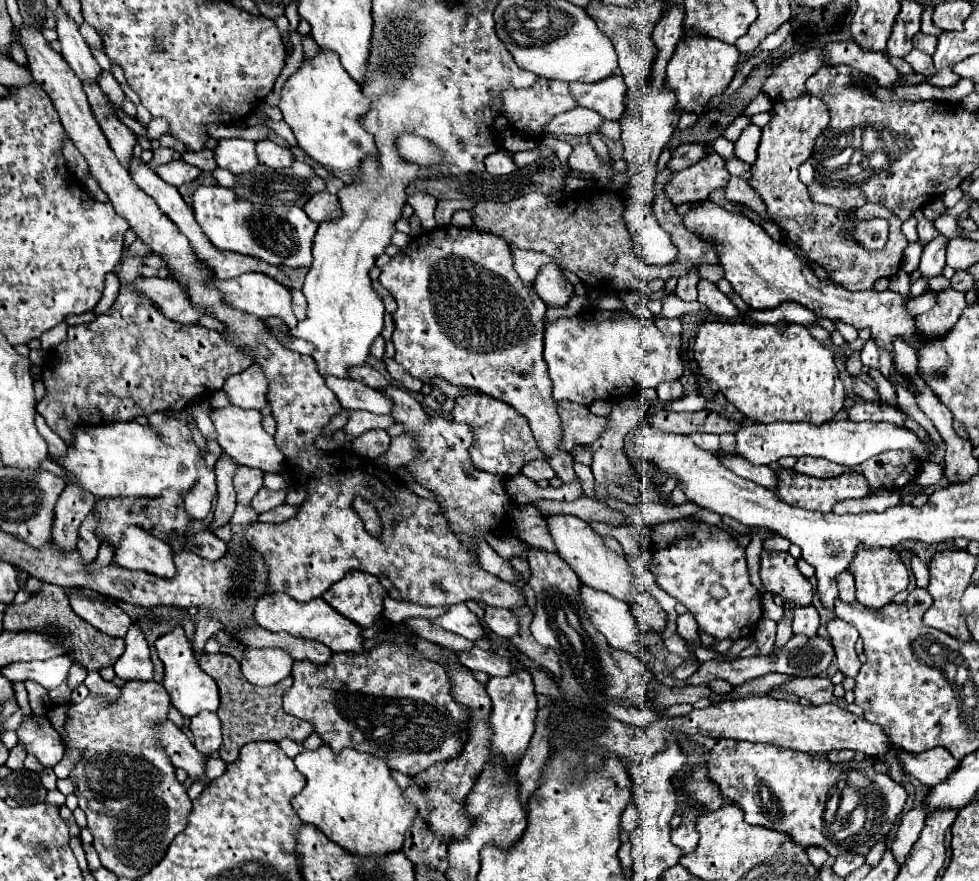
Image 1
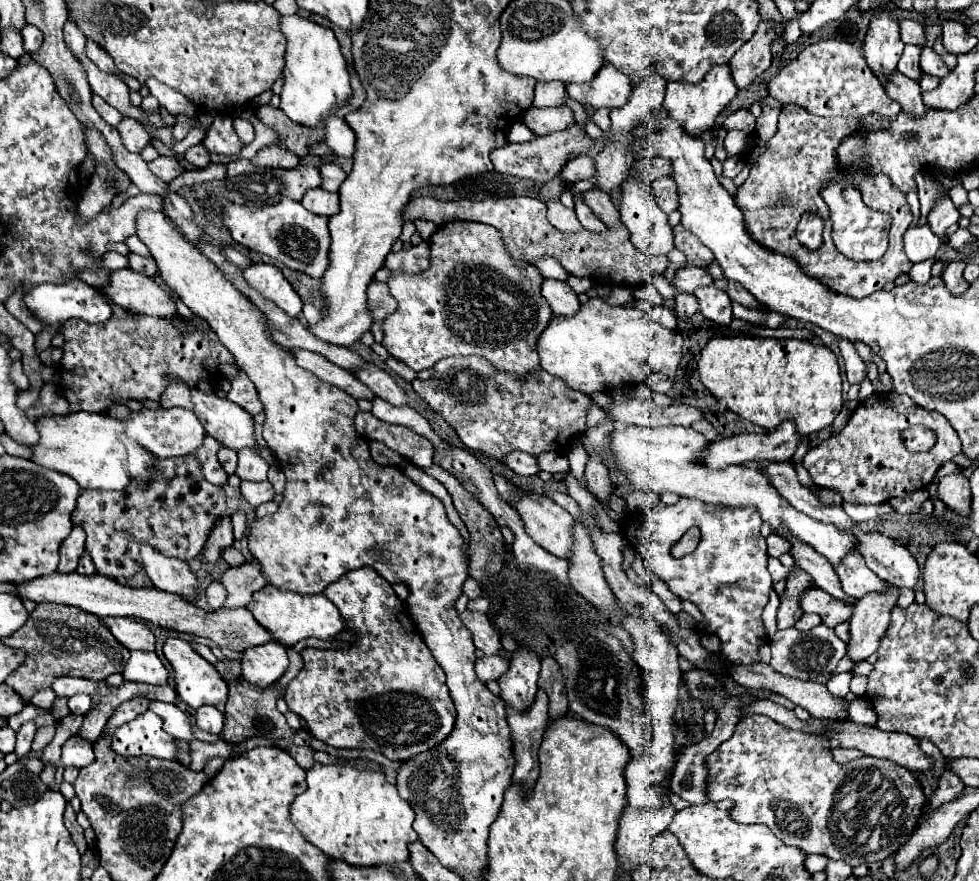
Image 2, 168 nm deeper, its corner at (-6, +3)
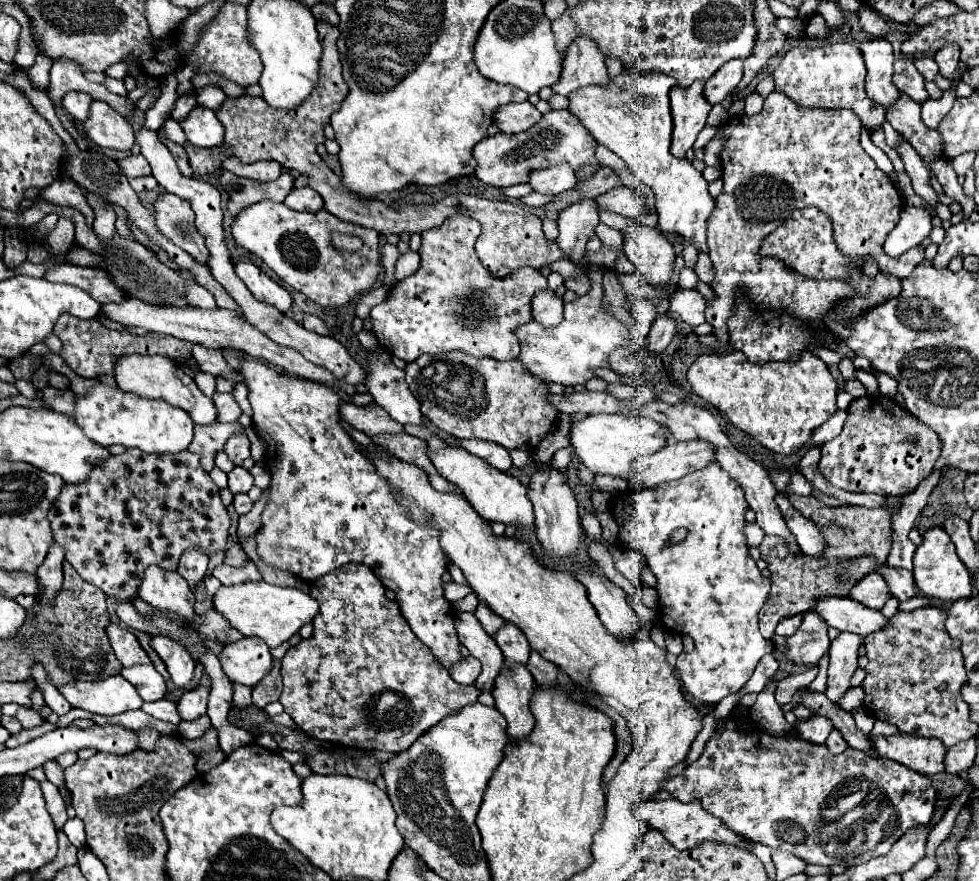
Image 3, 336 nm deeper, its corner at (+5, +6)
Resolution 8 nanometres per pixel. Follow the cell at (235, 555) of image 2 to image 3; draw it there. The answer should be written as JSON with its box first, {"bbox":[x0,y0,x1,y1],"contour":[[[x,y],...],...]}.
{"bbox":[225,543,249,567],"contour":[[[235,543],[231,549],[225,551],[225,563],[233,565],[233,567],[243,567],[249,561],[249,557],[245,555],[245,551],[241,549],[239,543]]]}

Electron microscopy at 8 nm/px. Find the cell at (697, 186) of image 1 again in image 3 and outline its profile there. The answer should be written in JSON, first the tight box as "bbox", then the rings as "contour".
{"bbox":[595,187,645,219],"contour":[[[617,187],[617,189],[611,189],[603,195],[599,195],[595,199],[597,203],[597,209],[599,211],[611,211],[611,213],[619,213],[623,217],[631,217],[631,219],[637,219],[641,217],[645,211],[645,205],[643,205],[643,197],[641,197],[641,191],[639,189],[631,189],[631,187]]]}

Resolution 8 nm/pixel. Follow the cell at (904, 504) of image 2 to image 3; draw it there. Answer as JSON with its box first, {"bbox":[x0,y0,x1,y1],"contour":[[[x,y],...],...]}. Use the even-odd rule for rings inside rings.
{"bbox":[759,495,891,639],"contour":[[[791,495],[787,499],[791,505],[795,505],[795,509],[799,509],[799,513],[803,513],[803,517],[815,521],[815,525],[823,529],[829,547],[823,557],[807,557],[805,553],[801,553],[801,557],[795,557],[795,553],[791,553],[787,545],[779,541],[779,537],[763,537],[759,551],[761,559],[767,561],[767,569],[771,571],[773,581],[769,599],[759,613],[759,629],[765,639],[771,639],[775,635],[775,627],[781,619],[811,611],[815,607],[815,601],[823,597],[847,597],[847,593],[851,593],[851,585],[855,585],[859,577],[873,573],[879,565],[883,565],[891,551],[891,521],[885,509],[867,509],[861,505],[829,507],[813,495]],[[835,523],[839,529],[827,529],[827,525]]]}

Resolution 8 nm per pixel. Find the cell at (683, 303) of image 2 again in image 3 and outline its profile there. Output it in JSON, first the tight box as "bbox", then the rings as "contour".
{"bbox":[647,313,675,355],"contour":[[[667,313],[659,315],[653,321],[651,331],[649,331],[649,339],[647,339],[647,349],[651,349],[651,355],[663,353],[669,347],[673,335],[675,335],[675,323],[673,323],[673,319],[669,319]]]}

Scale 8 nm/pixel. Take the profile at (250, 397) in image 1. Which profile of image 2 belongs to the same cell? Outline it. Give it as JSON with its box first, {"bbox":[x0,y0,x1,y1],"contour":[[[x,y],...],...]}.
{"bbox":[226,372,264,416],"contour":[[[240,372],[240,374],[232,380],[232,388],[230,388],[230,392],[228,392],[226,398],[232,400],[234,404],[242,406],[244,410],[248,410],[252,416],[264,410],[264,408],[262,408],[262,402],[258,400],[258,392],[256,392],[254,384],[250,382],[250,378],[248,378],[244,372]]]}

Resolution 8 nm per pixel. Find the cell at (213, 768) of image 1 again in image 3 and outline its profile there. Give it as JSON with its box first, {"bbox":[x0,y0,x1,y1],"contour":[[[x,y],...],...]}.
{"bbox":[59,675,143,715],"contour":[[[121,675],[107,677],[105,681],[75,681],[65,687],[59,687],[61,695],[79,709],[97,713],[97,715],[119,715],[131,709],[139,709],[143,699],[135,687]]]}

